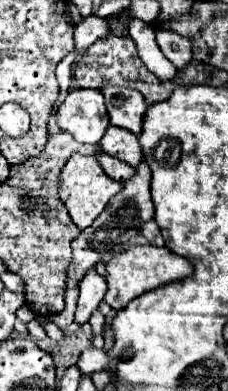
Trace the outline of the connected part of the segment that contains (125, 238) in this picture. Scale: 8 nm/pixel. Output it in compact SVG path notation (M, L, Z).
M141 162L141 166L135 168L133 178L129 178L127 182L123 182L123 190L119 194L115 194L109 200L109 206L97 216L97 222L93 222L93 226L81 230L81 234L71 242L71 250L73 250L73 258L71 258L71 266L67 270L67 290L65 290L65 308L51 316L51 322L55 322L59 328L65 328L73 322L73 314L75 314L75 306L77 306L77 296L79 296L79 282L85 276L85 272L95 266L95 262L103 260L107 254L113 256L115 248L127 246L131 238L135 238L141 230L141 226L153 218L155 208L151 202L151 192L149 192L149 182L151 182L151 170L147 166L147 162Z

